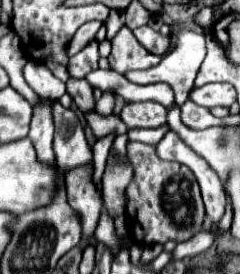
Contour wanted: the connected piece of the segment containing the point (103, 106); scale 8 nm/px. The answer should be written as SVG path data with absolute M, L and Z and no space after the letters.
M104 92L102 98L96 102L96 112L98 114L112 114L114 110L114 92Z

